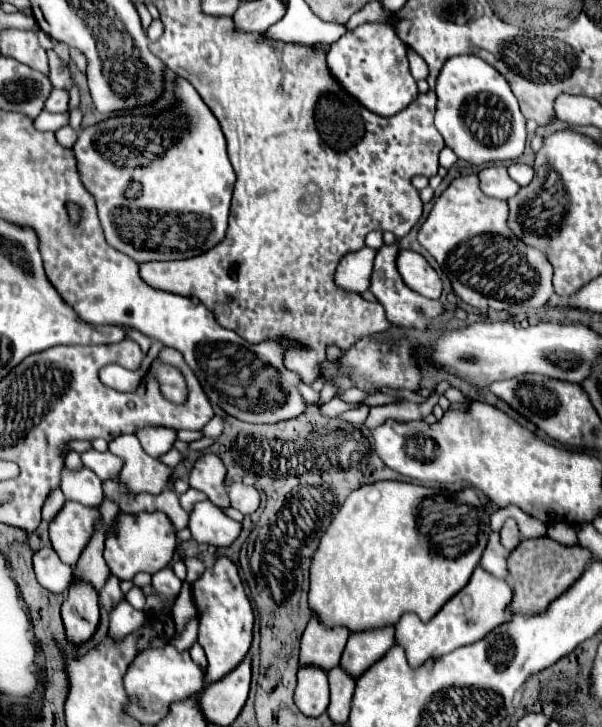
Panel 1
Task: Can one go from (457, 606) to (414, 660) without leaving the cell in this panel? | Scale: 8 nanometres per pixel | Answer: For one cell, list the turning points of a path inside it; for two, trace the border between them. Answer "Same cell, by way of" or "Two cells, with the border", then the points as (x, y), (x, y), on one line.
Same cell, by way of (431, 630)

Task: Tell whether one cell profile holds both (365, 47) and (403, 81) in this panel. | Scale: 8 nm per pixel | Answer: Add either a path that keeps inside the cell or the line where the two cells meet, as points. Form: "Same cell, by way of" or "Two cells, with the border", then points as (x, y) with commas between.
Same cell, by way of (372, 53), (393, 85)

